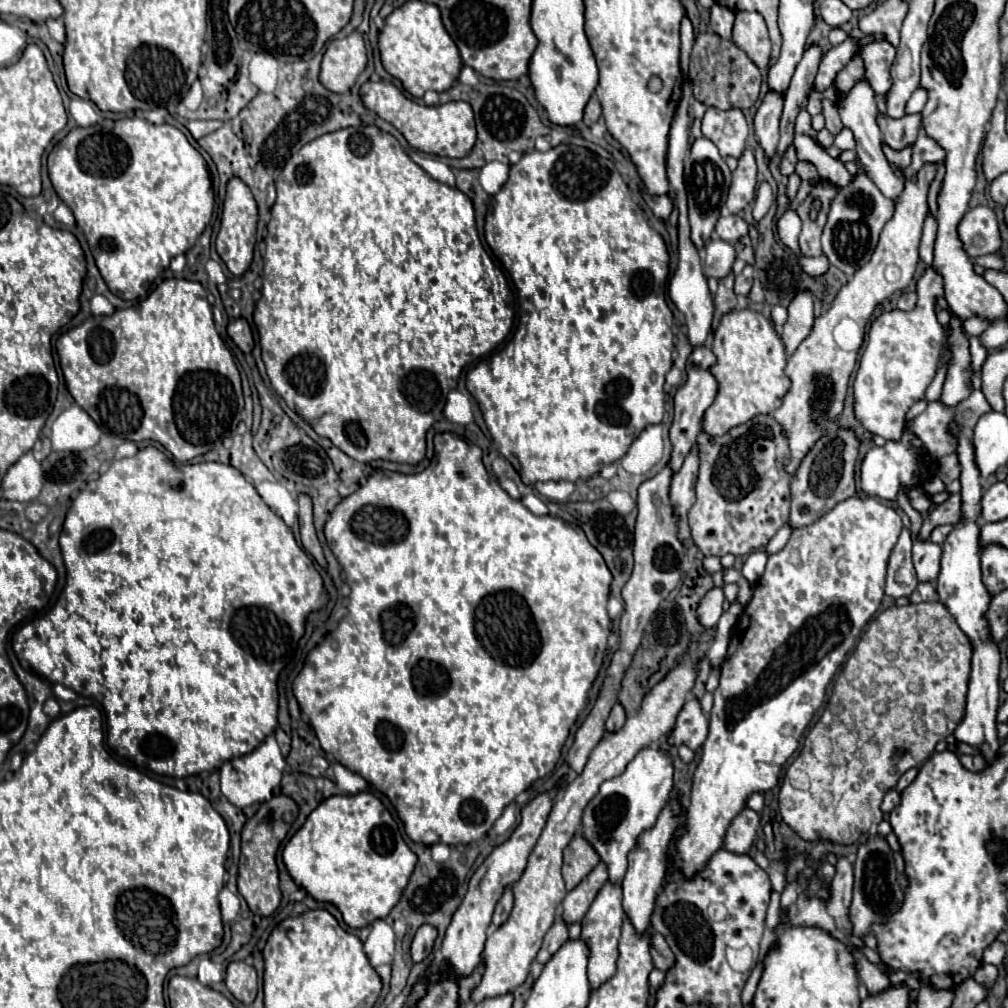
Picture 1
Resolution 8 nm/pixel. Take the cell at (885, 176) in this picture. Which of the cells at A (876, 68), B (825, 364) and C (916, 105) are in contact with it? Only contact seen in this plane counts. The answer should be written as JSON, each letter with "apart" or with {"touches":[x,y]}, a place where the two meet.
{"A":{"touches":[870,86]},"B":{"touches":[901,191]},"C":"apart"}

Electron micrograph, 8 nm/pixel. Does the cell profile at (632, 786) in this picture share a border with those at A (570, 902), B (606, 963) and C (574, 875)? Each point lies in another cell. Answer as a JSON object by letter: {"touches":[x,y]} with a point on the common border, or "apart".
{"A":{"touches":[606,867]},"B":{"touches":[614,882]},"C":{"touches":[590,844]}}

